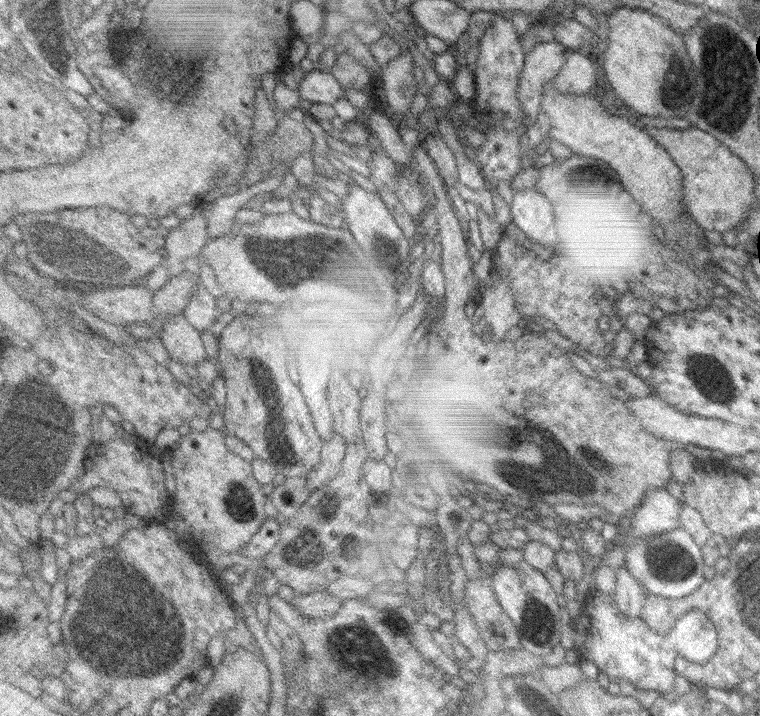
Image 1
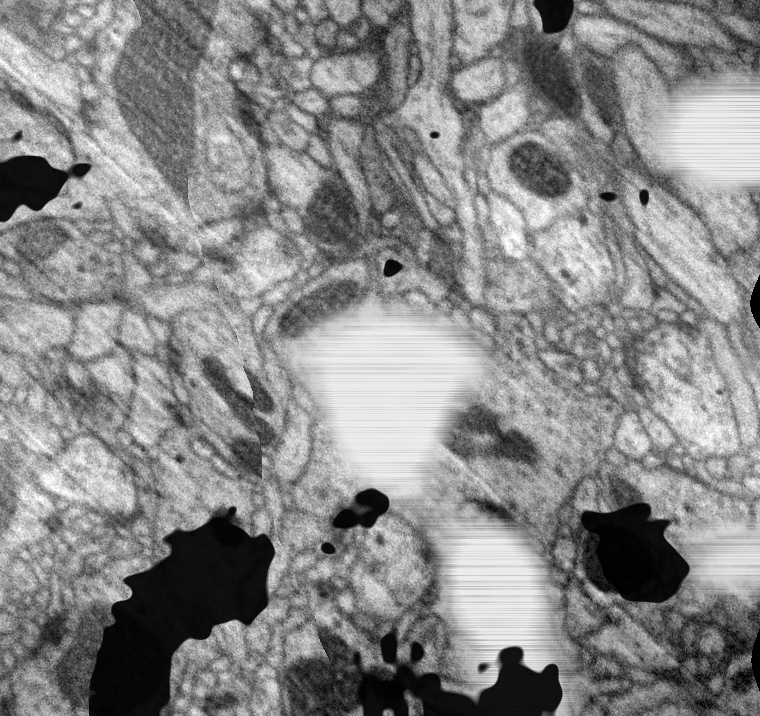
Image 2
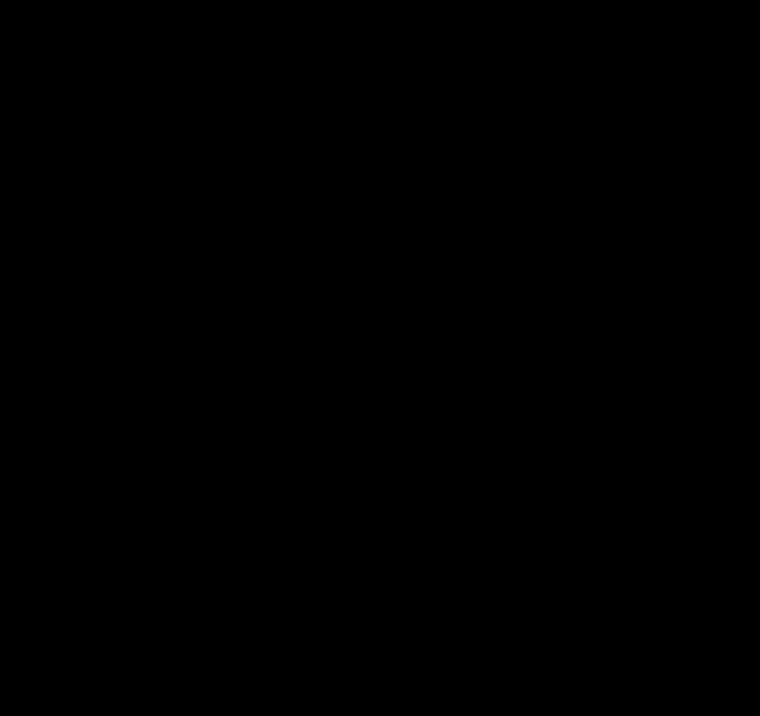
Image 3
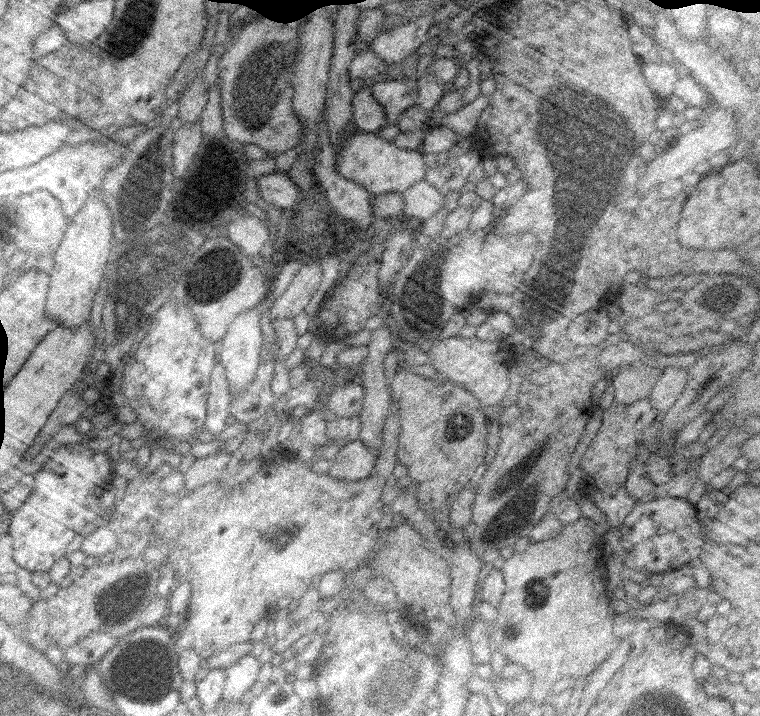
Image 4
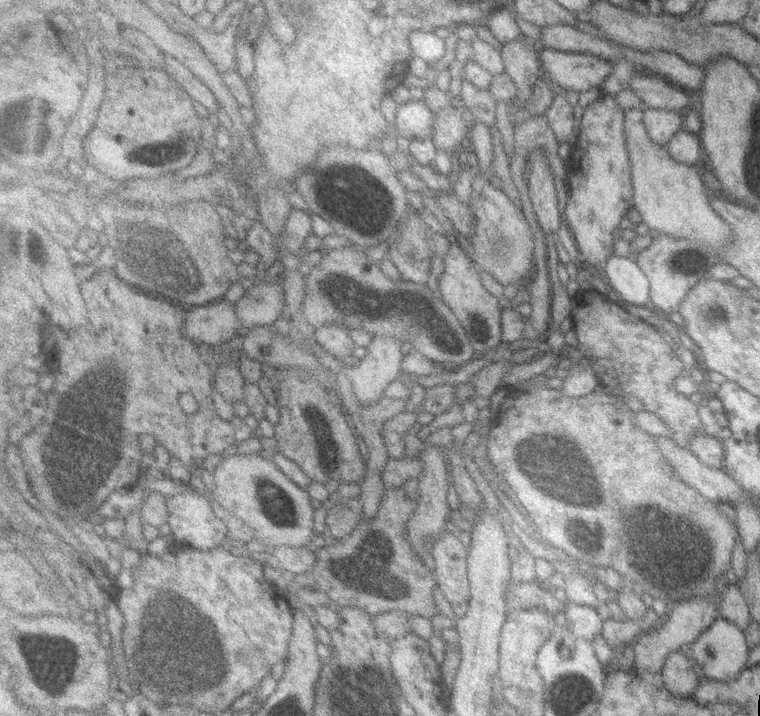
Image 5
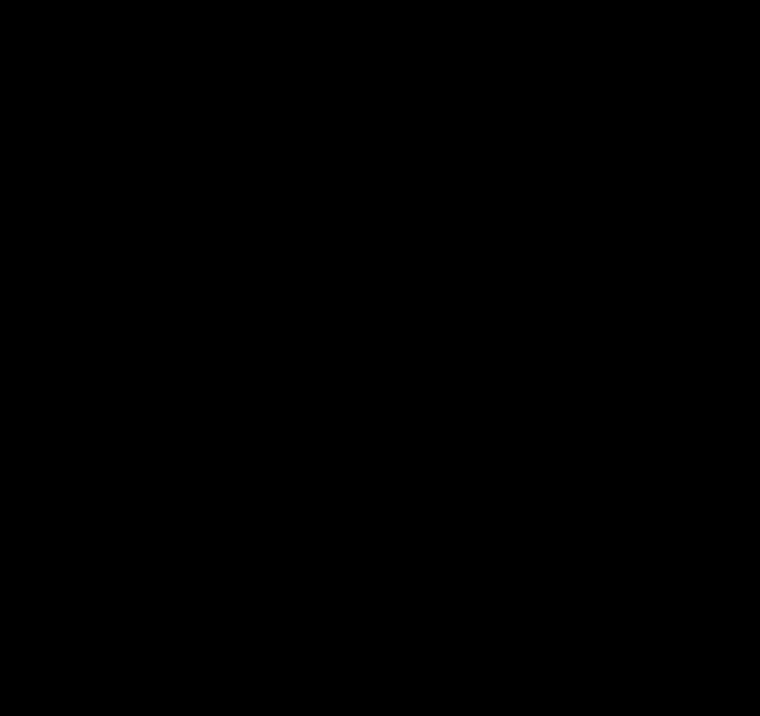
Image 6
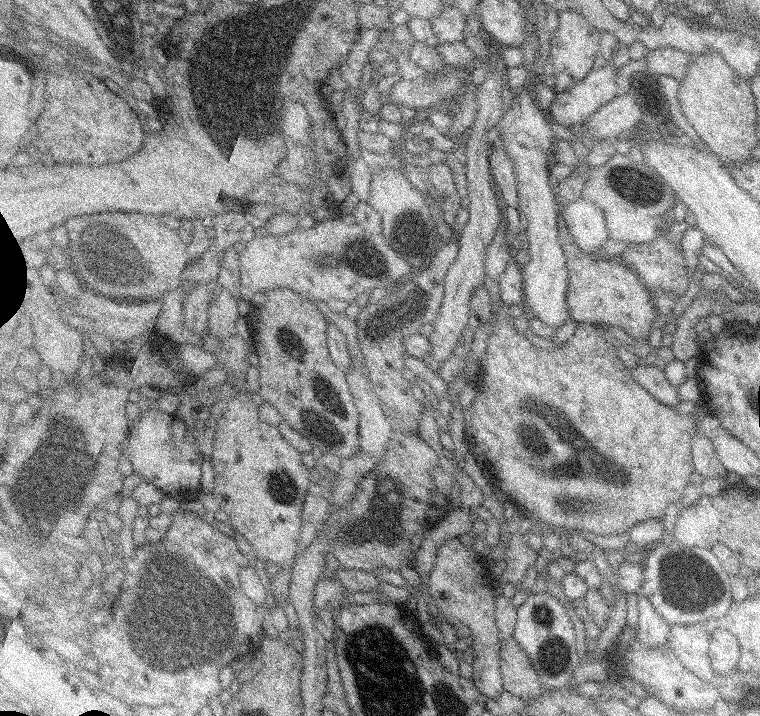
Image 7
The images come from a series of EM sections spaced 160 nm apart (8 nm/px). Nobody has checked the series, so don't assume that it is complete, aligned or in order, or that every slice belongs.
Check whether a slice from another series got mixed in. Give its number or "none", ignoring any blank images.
none

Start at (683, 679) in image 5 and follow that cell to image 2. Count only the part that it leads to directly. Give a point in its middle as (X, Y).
(583, 615)

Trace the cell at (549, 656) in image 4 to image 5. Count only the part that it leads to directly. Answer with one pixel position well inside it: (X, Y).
(281, 514)

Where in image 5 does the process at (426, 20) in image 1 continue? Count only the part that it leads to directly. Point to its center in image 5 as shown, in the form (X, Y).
(572, 72)

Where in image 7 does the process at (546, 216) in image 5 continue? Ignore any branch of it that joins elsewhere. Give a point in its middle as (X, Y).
(503, 166)

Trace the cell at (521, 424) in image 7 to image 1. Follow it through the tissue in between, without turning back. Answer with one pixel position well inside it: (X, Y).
(504, 410)

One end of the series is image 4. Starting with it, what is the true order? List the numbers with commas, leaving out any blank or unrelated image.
4, 2, 7, 1, 5

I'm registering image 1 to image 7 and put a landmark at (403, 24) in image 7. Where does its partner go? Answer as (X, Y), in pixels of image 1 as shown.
(327, 19)

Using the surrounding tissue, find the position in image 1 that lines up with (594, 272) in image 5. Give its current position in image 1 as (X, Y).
(505, 207)

